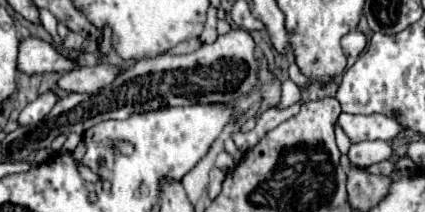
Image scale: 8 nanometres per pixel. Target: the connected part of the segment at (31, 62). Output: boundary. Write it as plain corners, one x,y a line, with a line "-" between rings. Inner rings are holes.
26,39
20,43
20,55
18,55
18,69
22,73
64,73
74,69
76,61
68,55
60,53
52,43
46,43
42,39

